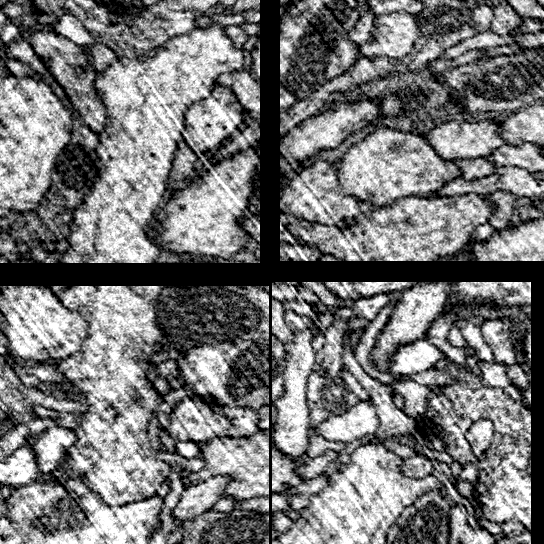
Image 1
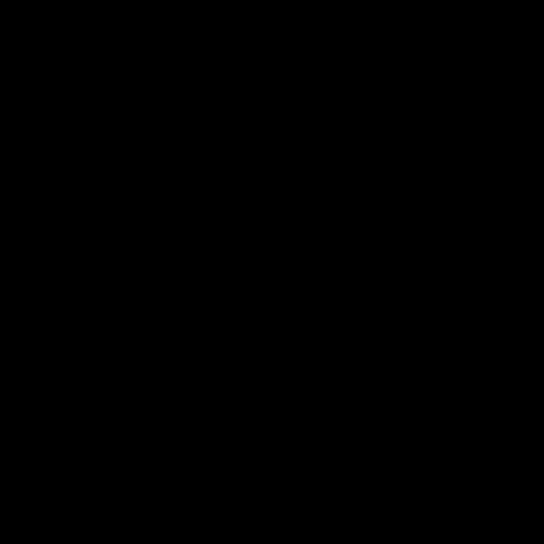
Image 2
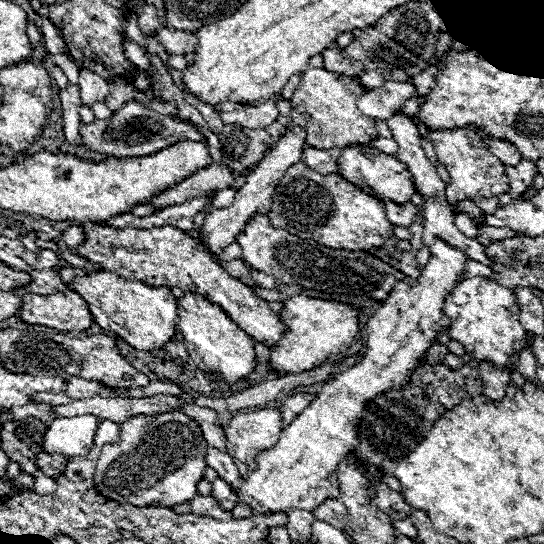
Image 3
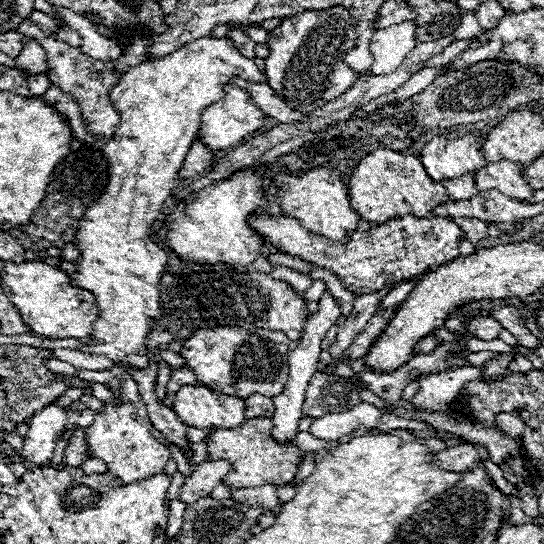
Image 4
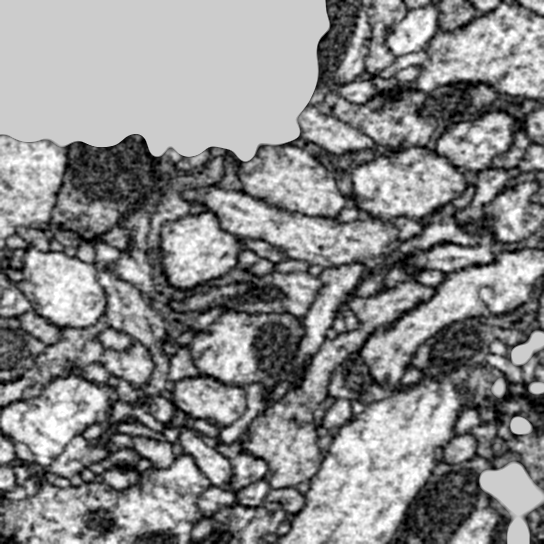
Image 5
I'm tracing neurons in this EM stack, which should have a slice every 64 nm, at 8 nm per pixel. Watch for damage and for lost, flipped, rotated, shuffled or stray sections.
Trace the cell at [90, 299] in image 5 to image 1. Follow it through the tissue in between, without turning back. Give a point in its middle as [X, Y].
[38, 327]

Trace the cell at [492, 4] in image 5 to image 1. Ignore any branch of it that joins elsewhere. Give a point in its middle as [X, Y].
[506, 18]

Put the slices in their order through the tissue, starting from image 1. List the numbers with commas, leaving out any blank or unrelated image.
1, 4, 3, 5

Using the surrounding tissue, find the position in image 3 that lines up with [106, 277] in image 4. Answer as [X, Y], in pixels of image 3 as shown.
[425, 320]

